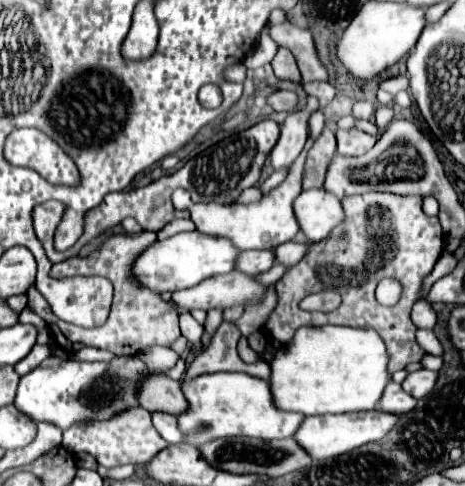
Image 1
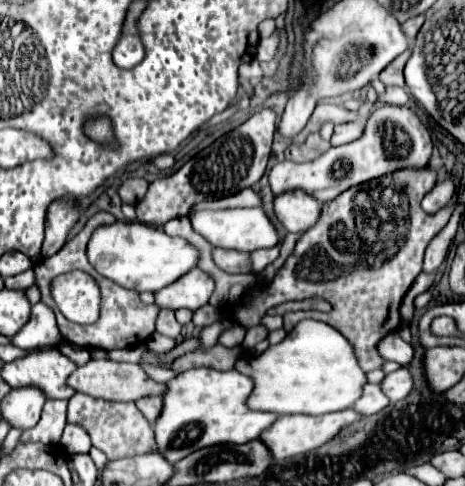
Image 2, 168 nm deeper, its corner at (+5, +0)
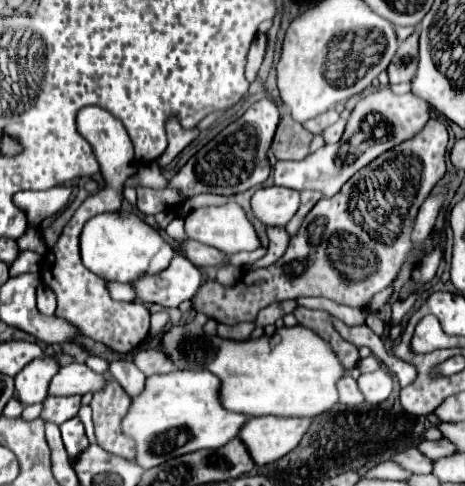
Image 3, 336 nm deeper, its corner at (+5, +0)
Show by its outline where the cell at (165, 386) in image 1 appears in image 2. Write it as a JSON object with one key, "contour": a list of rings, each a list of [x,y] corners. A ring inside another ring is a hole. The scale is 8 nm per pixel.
{"contour":[[[92,359],[86,365],[78,367],[70,379],[68,385],[72,385],[76,391],[108,399],[108,401],[138,401],[142,397],[164,397],[166,395],[166,385],[150,379],[146,371],[138,363],[118,363],[118,361],[108,361],[108,359]]]}

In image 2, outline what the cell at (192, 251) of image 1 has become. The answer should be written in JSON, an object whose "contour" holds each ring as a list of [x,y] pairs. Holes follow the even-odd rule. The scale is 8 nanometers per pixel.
{"contour":[[[114,223],[94,231],[94,237],[88,243],[88,259],[100,275],[116,281],[118,285],[138,293],[156,293],[194,269],[200,261],[200,251],[182,237],[166,235],[160,227],[142,223]]]}

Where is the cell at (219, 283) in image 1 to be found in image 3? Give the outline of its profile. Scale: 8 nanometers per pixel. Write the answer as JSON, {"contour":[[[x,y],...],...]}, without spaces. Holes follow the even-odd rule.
{"contour":[[[174,255],[174,261],[170,261],[164,273],[158,273],[158,277],[142,277],[142,281],[134,281],[132,289],[136,291],[136,297],[144,303],[178,307],[182,301],[192,299],[200,283],[200,269],[192,265],[186,257]]]}

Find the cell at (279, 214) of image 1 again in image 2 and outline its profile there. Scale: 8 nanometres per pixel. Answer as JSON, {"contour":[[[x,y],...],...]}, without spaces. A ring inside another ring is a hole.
{"contour":[[[252,207],[252,209],[224,209],[224,211],[210,211],[202,209],[196,211],[192,217],[192,227],[212,245],[212,247],[226,247],[226,249],[238,249],[252,253],[256,249],[266,249],[274,247],[280,243],[278,229],[272,223],[272,219],[266,215],[262,207]]]}

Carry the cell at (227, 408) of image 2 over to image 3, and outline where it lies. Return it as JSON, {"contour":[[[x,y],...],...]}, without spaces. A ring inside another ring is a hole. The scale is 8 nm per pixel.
{"contour":[[[206,369],[146,377],[146,389],[138,397],[132,397],[130,409],[122,419],[122,433],[136,445],[136,465],[150,469],[198,449],[218,449],[234,439],[248,417],[226,411],[220,403],[218,389],[218,377]]]}

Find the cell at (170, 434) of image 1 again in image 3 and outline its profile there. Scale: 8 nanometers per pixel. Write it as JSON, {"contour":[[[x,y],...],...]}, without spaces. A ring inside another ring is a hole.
{"contour":[[[112,361],[108,369],[130,397],[138,395],[144,389],[146,375],[132,361]]]}

